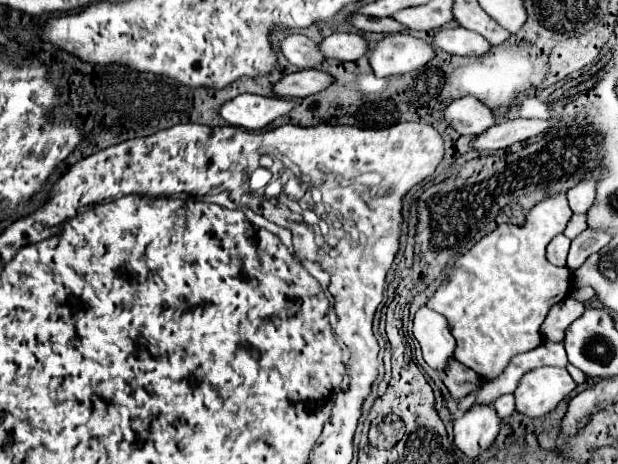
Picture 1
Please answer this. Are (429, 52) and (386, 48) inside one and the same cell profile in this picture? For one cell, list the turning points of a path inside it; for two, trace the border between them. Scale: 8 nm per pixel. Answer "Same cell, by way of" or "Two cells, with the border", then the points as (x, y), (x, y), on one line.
Same cell, by way of (408, 53)

